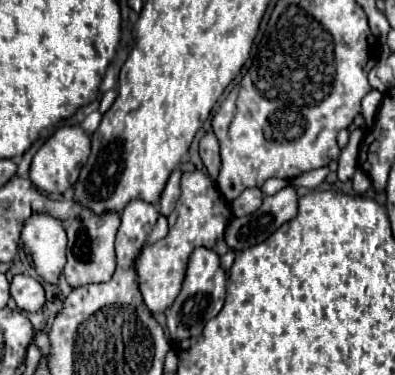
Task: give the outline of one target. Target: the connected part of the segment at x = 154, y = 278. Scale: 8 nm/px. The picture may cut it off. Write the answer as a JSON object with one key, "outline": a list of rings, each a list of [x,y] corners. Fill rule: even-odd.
{"outline":[[[201,171],[183,173],[181,177],[181,197],[169,217],[169,233],[161,241],[147,245],[141,251],[141,257],[137,261],[137,275],[139,275],[139,291],[143,295],[143,301],[151,313],[161,313],[167,307],[173,305],[175,297],[181,291],[181,283],[185,277],[185,265],[189,255],[197,247],[211,249],[215,245],[215,239],[223,235],[227,217],[225,217],[225,201],[215,189],[215,183],[209,179],[209,175]]]}

